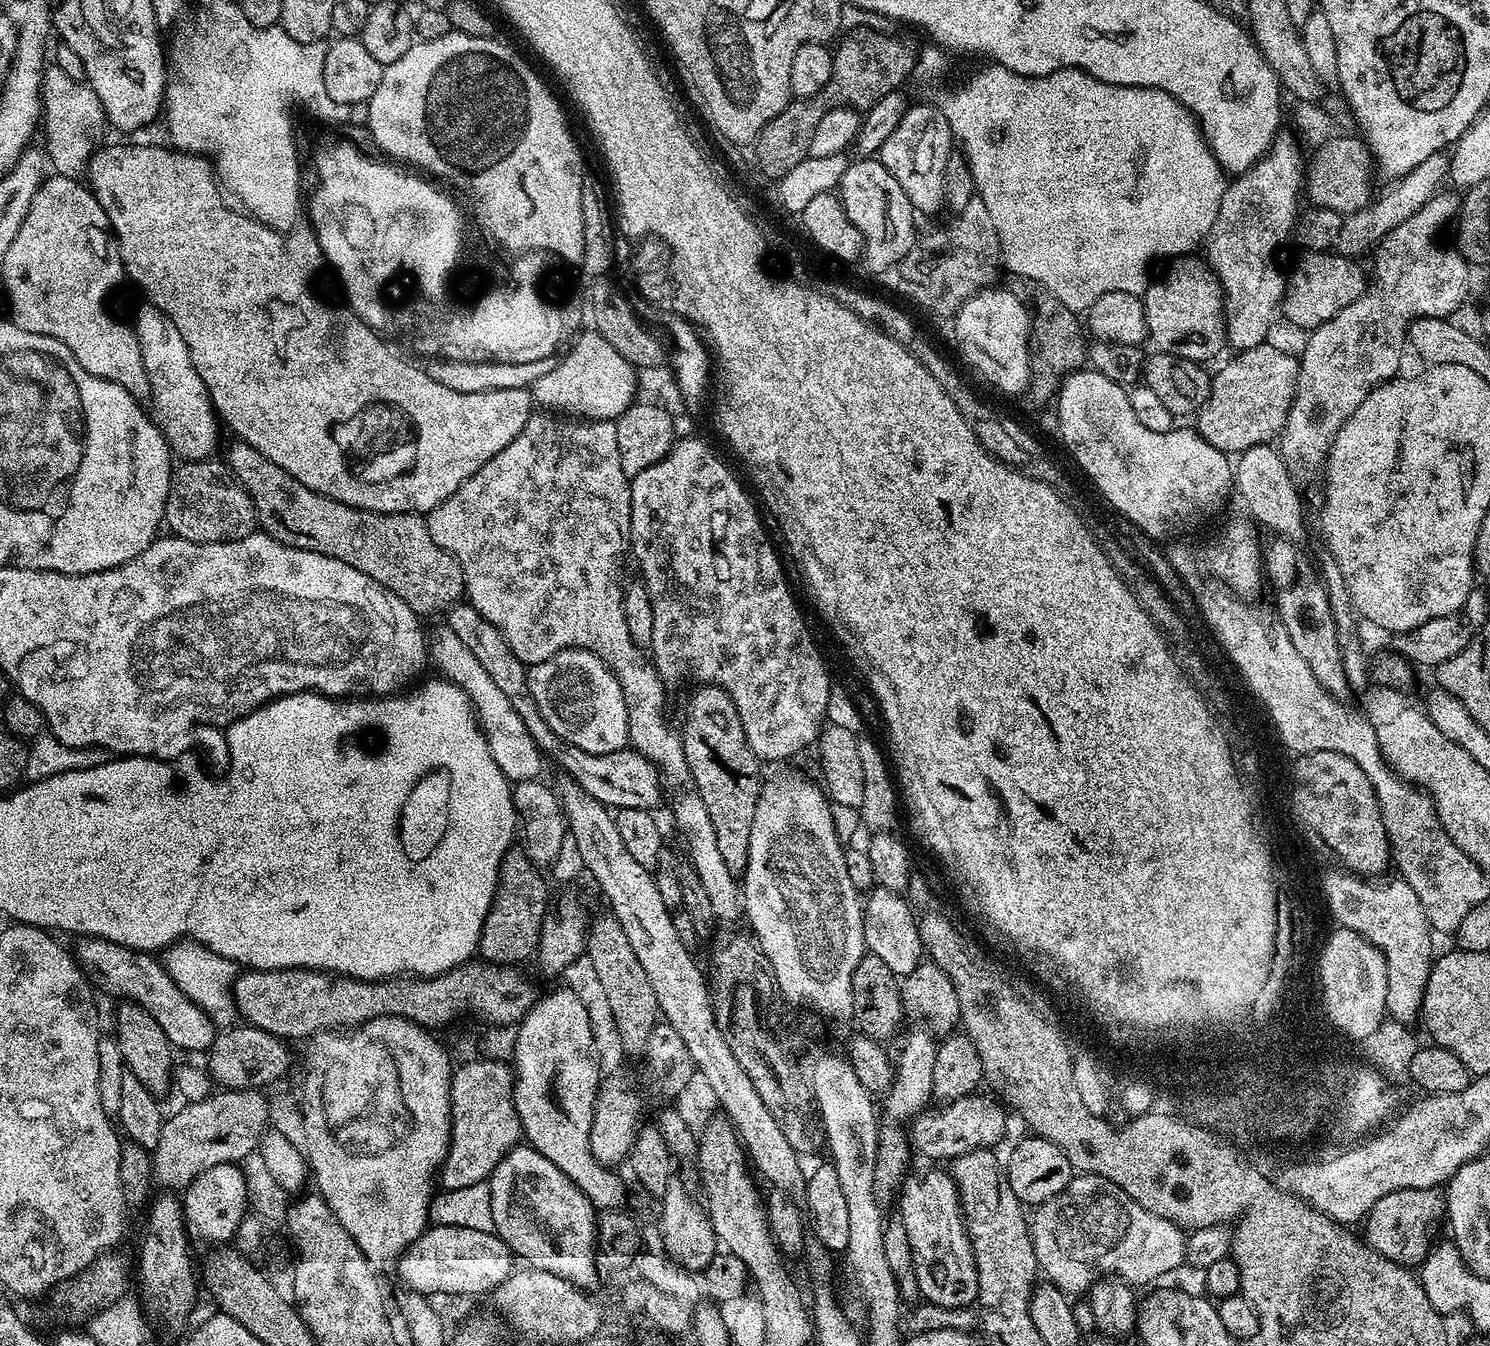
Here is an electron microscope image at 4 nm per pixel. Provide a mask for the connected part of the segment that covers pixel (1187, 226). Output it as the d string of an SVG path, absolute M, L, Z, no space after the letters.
M999 66L984 67L988 68L982 69L969 84L964 84L961 88L956 88L953 92L946 93L944 101L939 101L938 107L942 110L942 114L946 114L946 122L950 122L952 139L958 145L959 151L968 162L969 170L972 172L974 182L976 183L976 195L982 198L982 202L986 202L986 210L990 213L990 219L994 222L994 230L998 230L1000 258L1003 267L1011 275L1022 275L1025 278L1032 278L1034 281L1040 282L1050 294L1058 298L1059 302L1062 302L1063 306L1068 306L1074 313L1084 314L1087 313L1089 308L1094 306L1094 302L1098 302L1098 298L1102 298L1102 294L1125 292L1126 294L1143 297L1144 291L1148 289L1150 283L1148 271L1151 270L1151 264L1155 260L1168 262L1173 258L1187 256L1195 253L1197 251L1195 248L1198 247L1199 249L1205 243L1207 235L1210 234L1210 228L1214 225L1214 220L1219 214L1219 207L1222 205L1222 196L1226 187L1226 173L1221 168L1220 163L1216 161L1216 155L1212 152L1208 141L1204 139L1204 134L1200 131L1196 117L1187 108L1182 107L1180 101L1175 100L1170 94L1166 94L1157 88L1131 88L1130 86L1122 86L1121 84L1107 84L1098 78L1094 78L1089 72L1083 72L1080 68L1060 68L1057 72L1050 73L1049 76L1023 76L1022 74L1014 74L1010 70Z

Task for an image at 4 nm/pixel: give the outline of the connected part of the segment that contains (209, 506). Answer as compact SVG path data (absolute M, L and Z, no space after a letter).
M216 458L189 460L173 471L166 498L164 524L171 535L195 544L221 544L241 540L258 528L251 498L243 486L236 483L235 476L228 471L227 463L220 461L219 464Z

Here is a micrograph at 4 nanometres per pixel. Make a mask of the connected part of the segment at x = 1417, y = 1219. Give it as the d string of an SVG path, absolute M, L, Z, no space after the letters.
M1407 1188L1406 1190L1391 1191L1383 1195L1365 1216L1364 1240L1371 1248L1396 1264L1404 1267L1417 1267L1428 1255L1429 1245L1424 1245L1424 1234L1428 1225L1443 1217L1444 1200L1437 1189Z

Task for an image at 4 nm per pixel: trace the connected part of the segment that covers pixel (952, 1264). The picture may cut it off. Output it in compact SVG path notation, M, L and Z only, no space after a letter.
M947 1171L909 1175L898 1195L898 1215L906 1226L910 1240L919 1295L935 1308L967 1308L975 1305L978 1272L968 1231L964 1228L964 1214L960 1211L960 1195L951 1175Z

